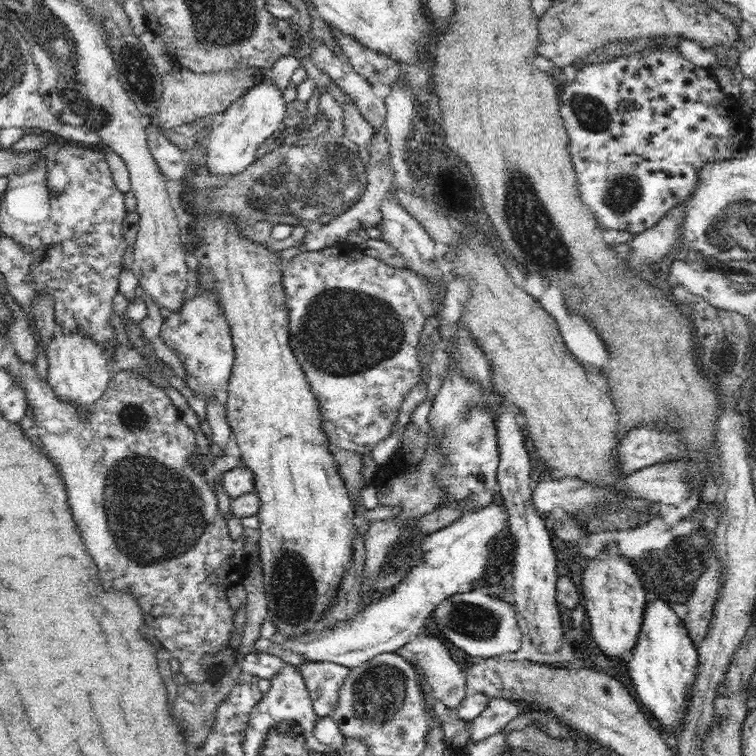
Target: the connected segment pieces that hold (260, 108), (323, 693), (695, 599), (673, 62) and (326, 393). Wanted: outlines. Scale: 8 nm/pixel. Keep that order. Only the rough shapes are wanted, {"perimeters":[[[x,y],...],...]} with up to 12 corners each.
{"perimeters":[[[262,82],[212,124],[211,176],[242,175],[256,148],[283,124],[286,103]],[[309,661],[300,667],[317,716],[328,716],[348,668]],[[716,563],[683,600],[688,637],[698,648],[706,637],[718,588]],[[678,46],[578,63],[559,111],[606,229],[748,138]],[[346,243],[280,270],[332,444],[370,454],[421,380],[428,287]]]}

